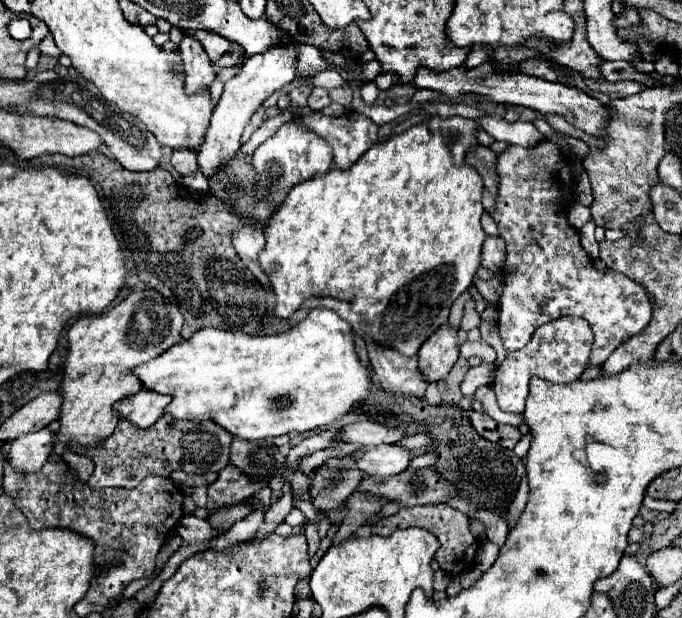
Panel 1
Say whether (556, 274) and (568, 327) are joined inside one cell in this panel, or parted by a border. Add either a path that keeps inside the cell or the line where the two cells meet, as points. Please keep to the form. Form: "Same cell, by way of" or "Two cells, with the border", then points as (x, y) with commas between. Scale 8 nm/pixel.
Two cells, with the border (508, 353), (524, 348), (539, 326), (557, 320), (557, 318), (574, 316), (585, 319), (593, 331), (592, 352), (590, 353), (587, 367)

